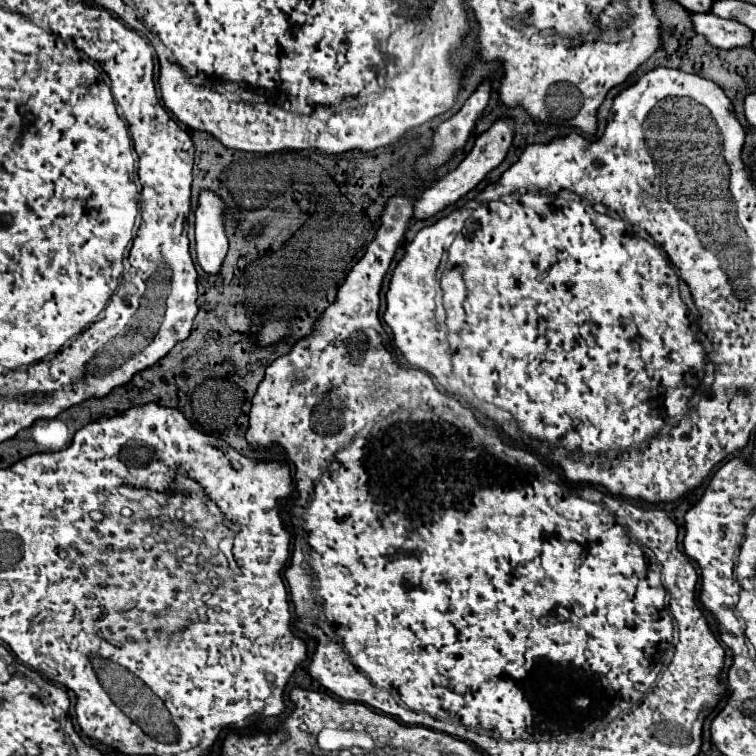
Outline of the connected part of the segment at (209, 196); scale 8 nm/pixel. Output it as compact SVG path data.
M201 191L195 211L197 263L207 275L217 275L227 255L227 235L223 227L225 205L213 191Z

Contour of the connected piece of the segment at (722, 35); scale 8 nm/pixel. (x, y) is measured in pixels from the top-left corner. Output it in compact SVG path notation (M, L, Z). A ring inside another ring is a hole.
M693 13L693 27L699 35L705 35L711 45L719 49L735 49L735 47L747 47L753 41L753 31L739 23L737 19L723 19L713 13L699 15Z

